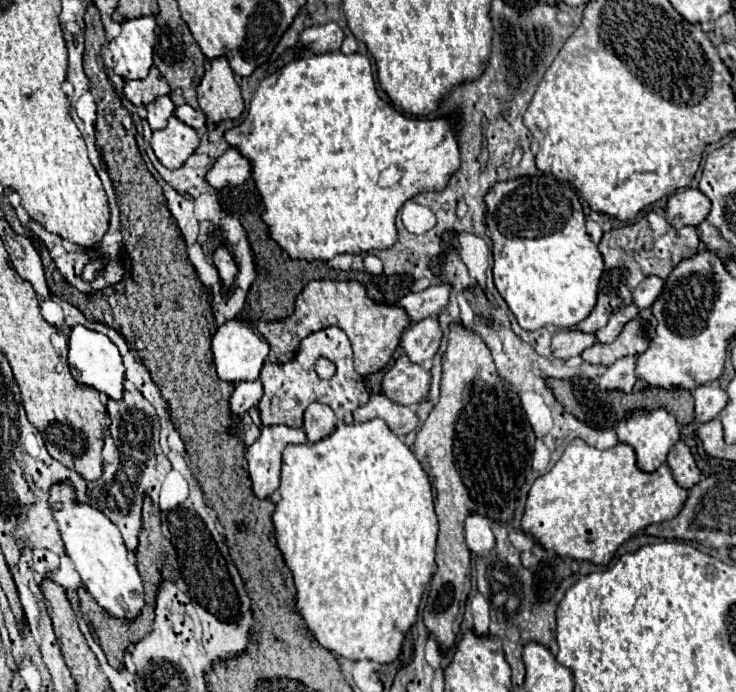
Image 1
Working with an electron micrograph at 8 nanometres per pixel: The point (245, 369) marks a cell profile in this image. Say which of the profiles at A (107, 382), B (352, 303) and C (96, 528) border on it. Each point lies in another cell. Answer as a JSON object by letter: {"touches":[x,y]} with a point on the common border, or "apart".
{"A":"apart","B":{"touches":[264,338]},"C":"apart"}

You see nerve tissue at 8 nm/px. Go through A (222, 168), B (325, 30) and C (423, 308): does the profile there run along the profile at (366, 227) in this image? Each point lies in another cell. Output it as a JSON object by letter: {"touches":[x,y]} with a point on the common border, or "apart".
{"A":{"touches":[244,157]},"B":{"touches":[323,52]},"C":"apart"}

